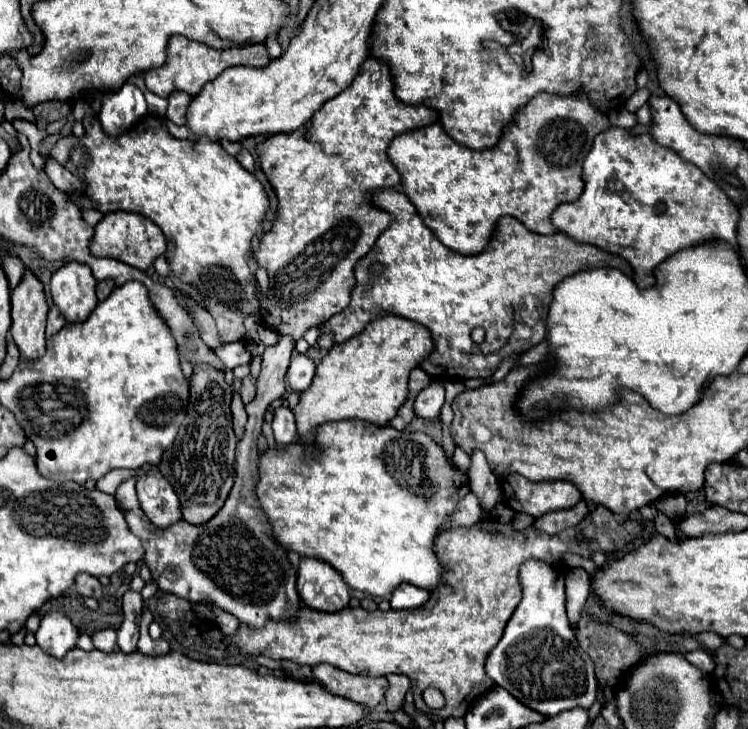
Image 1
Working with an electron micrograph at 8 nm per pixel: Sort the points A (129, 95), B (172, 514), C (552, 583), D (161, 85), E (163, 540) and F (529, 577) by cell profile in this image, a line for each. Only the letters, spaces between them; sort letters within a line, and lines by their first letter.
A
B
C F
D
E

